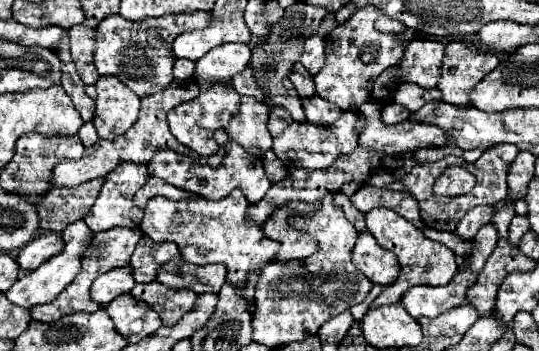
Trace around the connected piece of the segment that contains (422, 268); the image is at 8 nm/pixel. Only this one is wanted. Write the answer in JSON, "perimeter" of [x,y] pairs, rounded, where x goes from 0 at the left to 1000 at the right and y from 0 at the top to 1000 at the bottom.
{"perimeter":[[[699,593],[677,610],[681,627],[681,655],[696,672],[699,695],[725,712],[737,741],[740,741],[742,781],[737,798],[725,812],[711,823],[705,840],[688,863],[688,877],[698,877],[712,866],[737,863],[748,835],[761,818],[774,809],[788,809],[788,815],[822,815],[829,809],[840,781],[848,775],[848,735],[844,724],[814,689],[796,684],[781,655],[774,655],[763,632],[755,632],[748,615],[740,615],[729,598],[718,593]]]}

